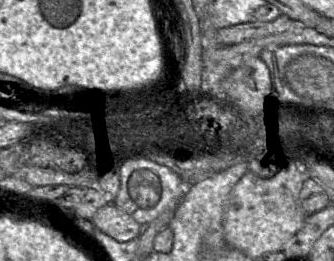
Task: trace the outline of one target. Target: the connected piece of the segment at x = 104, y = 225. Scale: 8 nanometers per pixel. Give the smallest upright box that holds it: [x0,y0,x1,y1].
[90,203,142,242]

